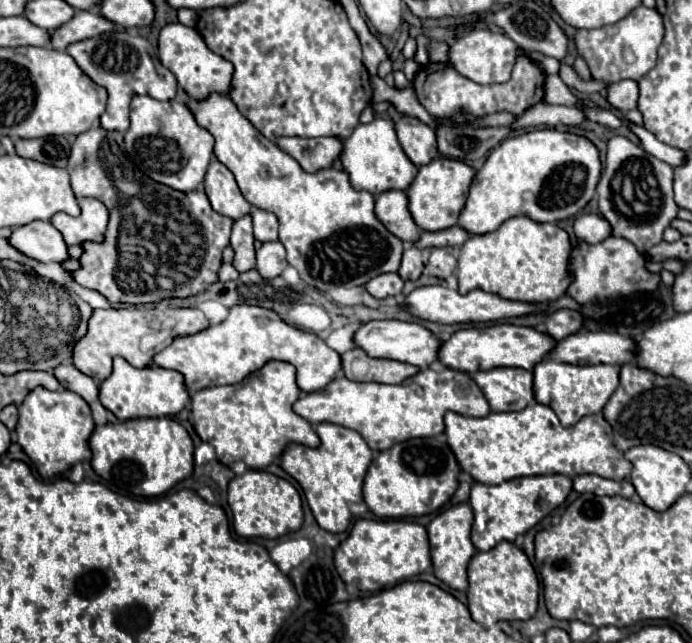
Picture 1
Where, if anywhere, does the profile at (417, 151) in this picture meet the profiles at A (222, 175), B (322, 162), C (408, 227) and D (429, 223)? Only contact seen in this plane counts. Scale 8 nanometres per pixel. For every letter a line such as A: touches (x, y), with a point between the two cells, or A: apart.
A: apart
B: apart
C: apart
D: touches (430, 161)

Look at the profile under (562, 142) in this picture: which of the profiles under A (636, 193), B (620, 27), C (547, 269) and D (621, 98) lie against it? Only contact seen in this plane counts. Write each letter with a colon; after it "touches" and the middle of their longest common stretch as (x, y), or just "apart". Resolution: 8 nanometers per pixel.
A: touches (598, 182)
B: apart
C: touches (513, 217)
D: apart

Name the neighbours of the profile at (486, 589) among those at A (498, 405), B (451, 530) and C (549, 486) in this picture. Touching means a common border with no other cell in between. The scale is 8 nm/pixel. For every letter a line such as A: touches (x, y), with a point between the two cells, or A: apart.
A: apart
B: touches (466, 571)
C: touches (495, 545)

